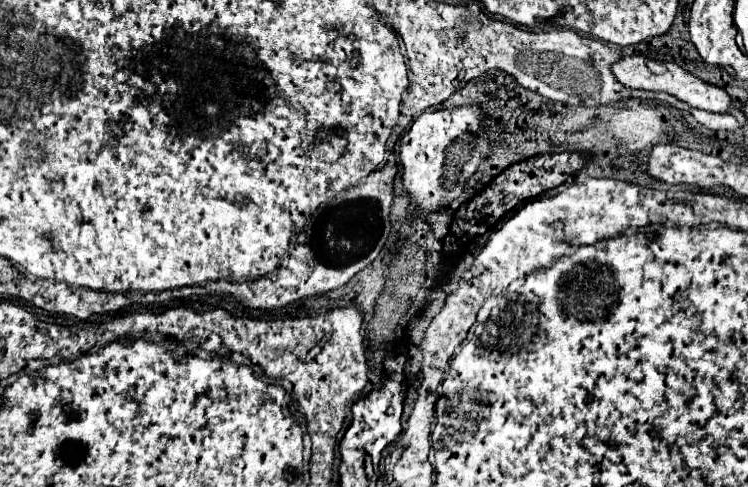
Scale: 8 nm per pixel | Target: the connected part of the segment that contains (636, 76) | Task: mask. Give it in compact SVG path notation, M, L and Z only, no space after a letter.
M632 54L632 56L622 56L618 62L614 62L612 74L626 88L668 92L668 94L680 98L682 102L688 102L694 108L702 108L702 110L708 110L708 112L722 112L722 114L728 112L728 108L730 108L730 96L722 88L702 82L700 78L692 76L688 70L684 70L676 62L656 62L656 60L650 60L646 56Z

